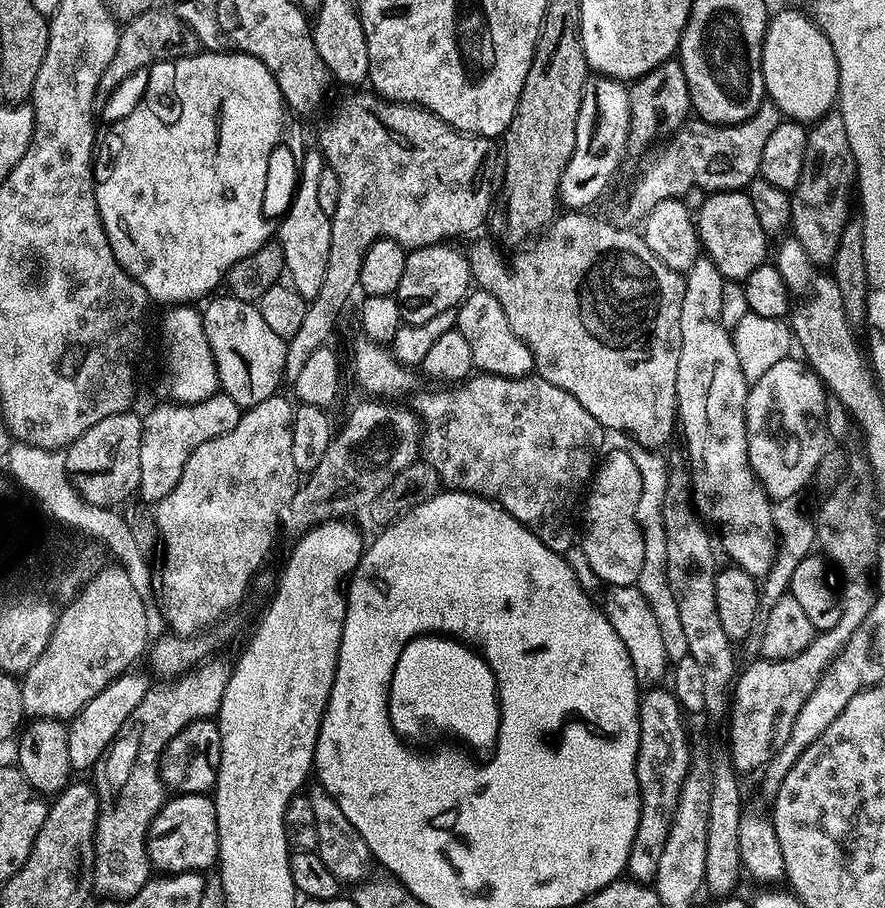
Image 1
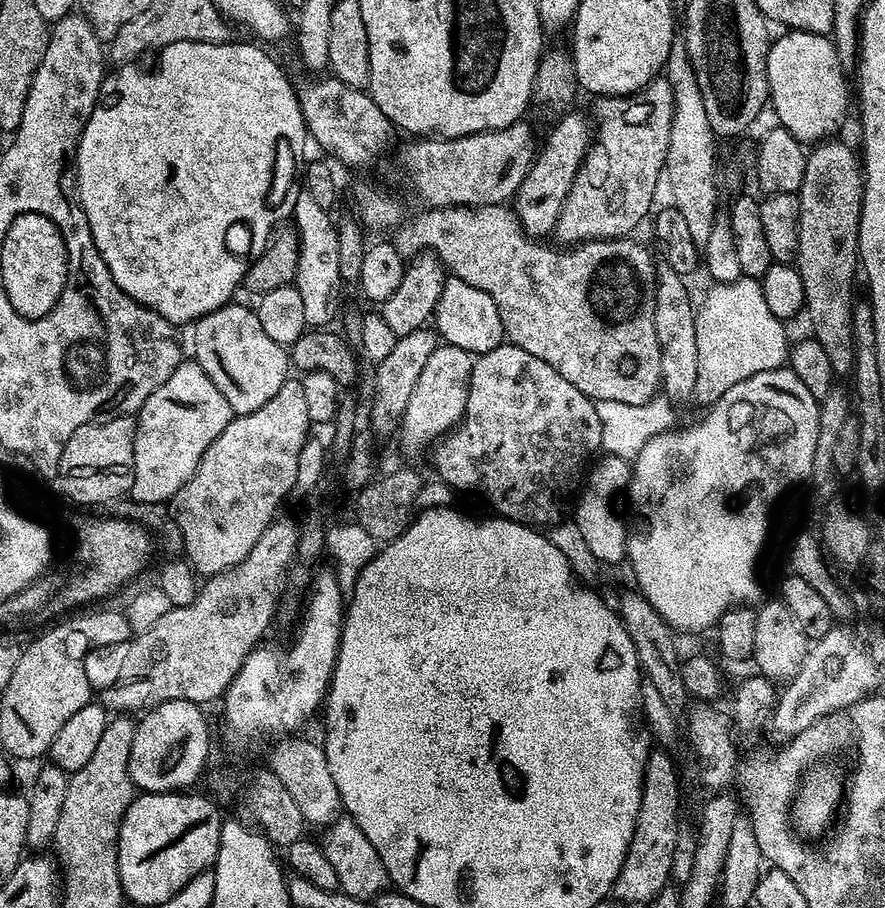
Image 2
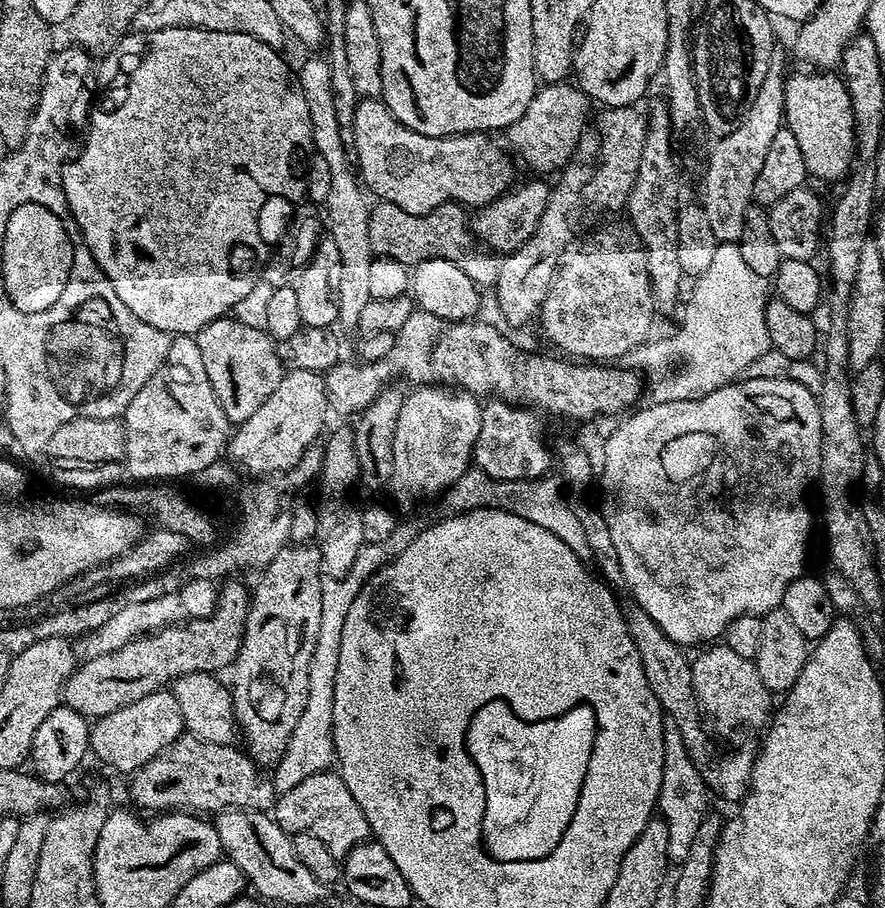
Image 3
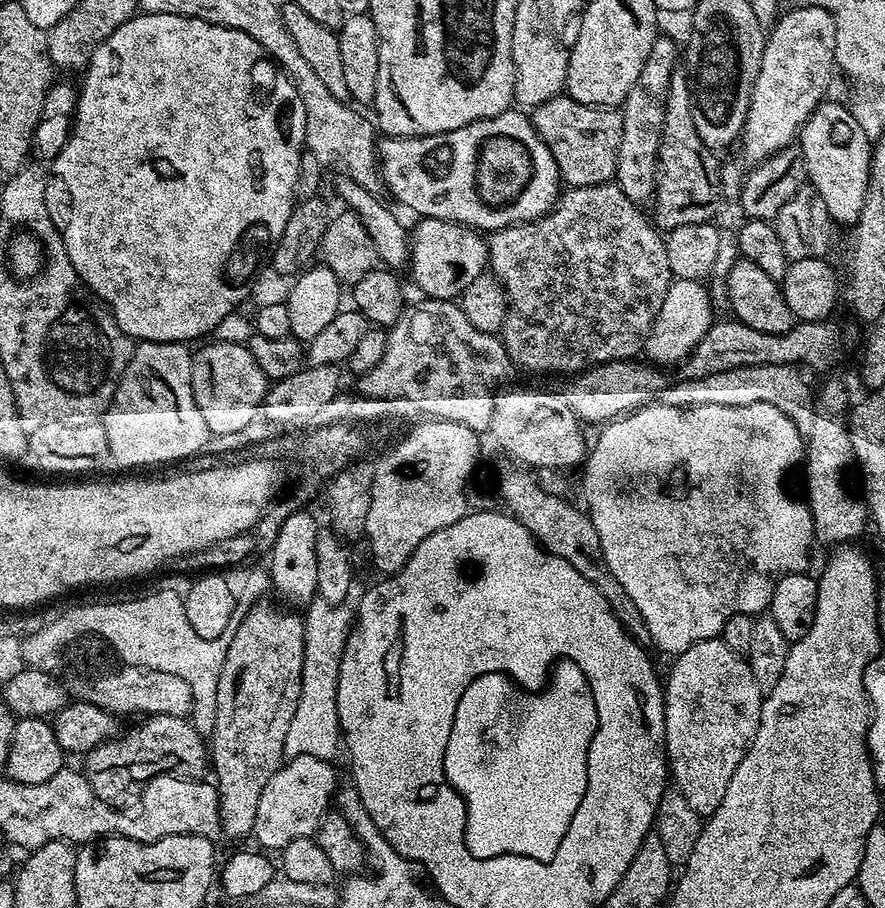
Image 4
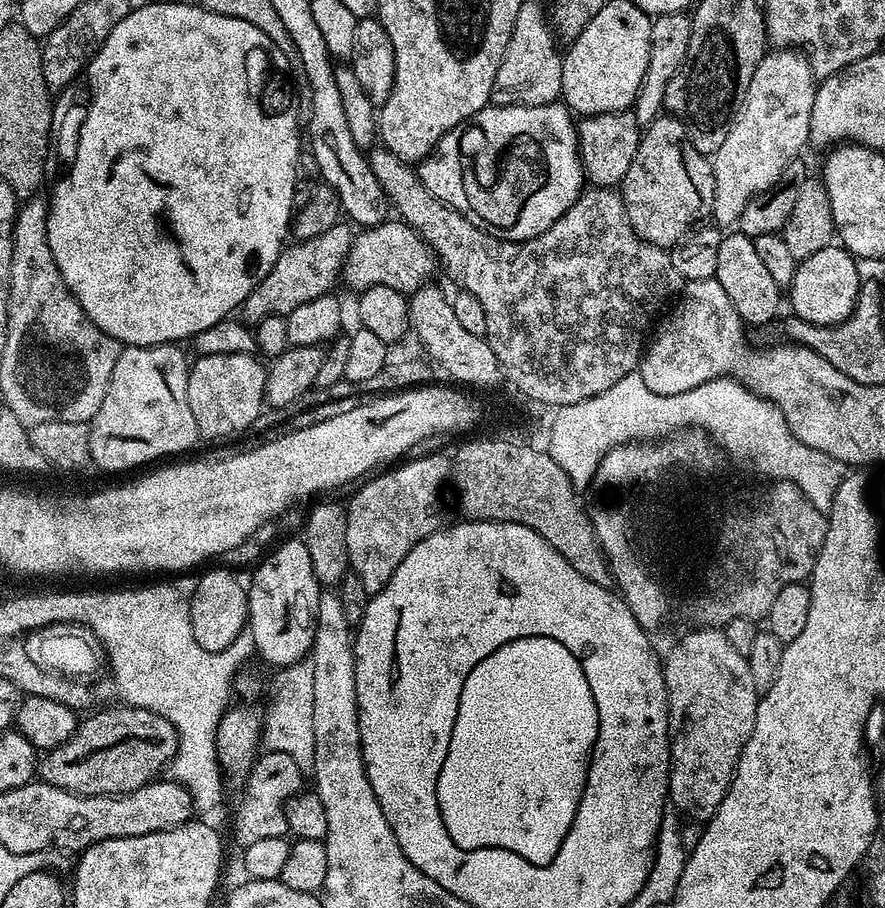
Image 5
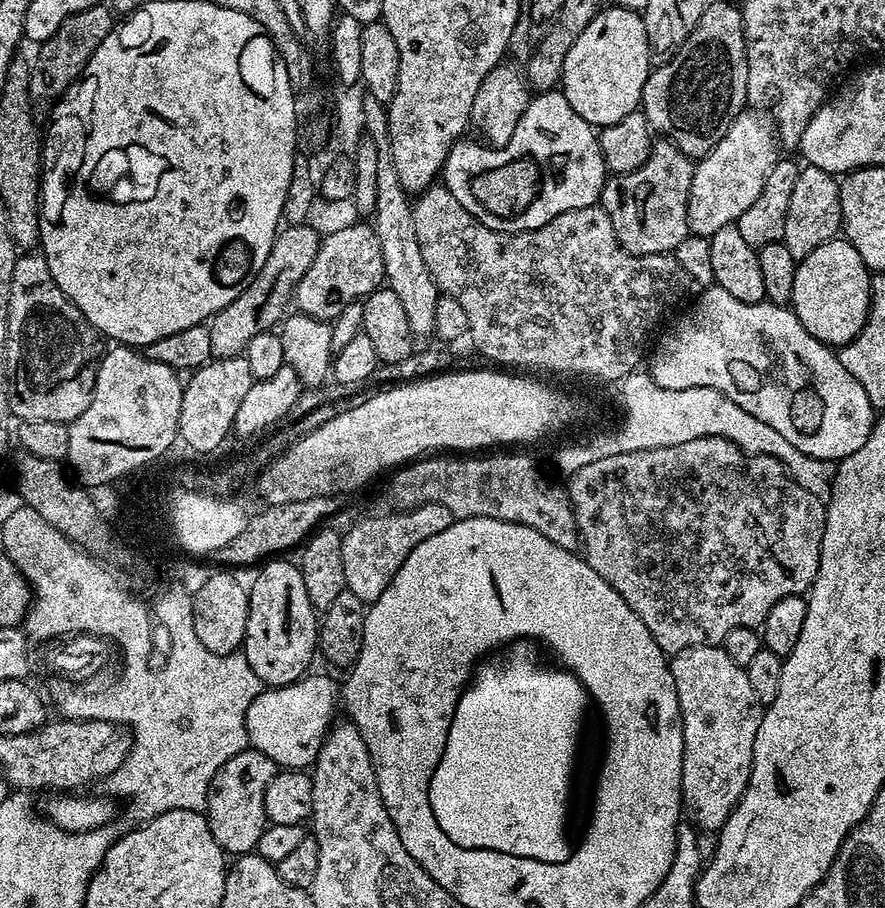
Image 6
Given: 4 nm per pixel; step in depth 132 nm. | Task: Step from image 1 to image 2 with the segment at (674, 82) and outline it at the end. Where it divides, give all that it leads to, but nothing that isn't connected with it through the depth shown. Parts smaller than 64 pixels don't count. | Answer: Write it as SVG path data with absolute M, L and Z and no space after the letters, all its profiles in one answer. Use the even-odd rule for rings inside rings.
M657 78L638 92L632 92L628 96L601 96L595 103L593 113L591 112L594 117L594 139L588 145L588 153L584 156L578 174L570 186L570 194L566 194L566 202L556 222L554 236L555 239L560 239L559 243L564 246L585 244L588 240L618 240L631 237L632 231L644 219L647 221L653 211L652 199L656 196L656 183L661 183L666 150L670 144L674 98L668 80Z

